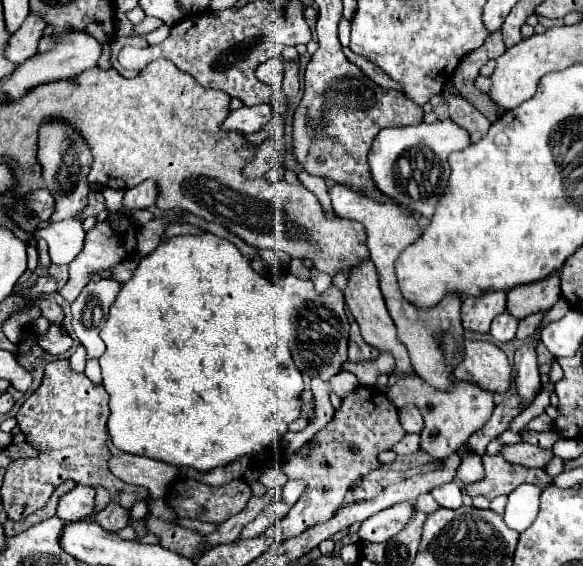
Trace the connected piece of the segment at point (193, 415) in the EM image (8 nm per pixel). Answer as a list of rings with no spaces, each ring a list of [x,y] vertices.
[[[214,234],[202,236],[176,236],[170,238],[166,244],[160,244],[150,256],[146,256],[132,278],[122,286],[120,294],[116,296],[108,320],[102,326],[102,340],[106,344],[106,352],[100,356],[102,368],[102,386],[110,396],[110,418],[108,418],[108,434],[112,444],[128,454],[148,456],[178,468],[192,468],[198,472],[210,472],[218,466],[226,466],[238,458],[248,456],[255,463],[258,454],[264,455],[266,448],[278,446],[288,430],[288,424],[300,416],[302,410],[302,372],[294,366],[288,338],[294,336],[294,304],[284,294],[278,284],[268,282],[266,278],[258,276],[250,268],[250,260],[240,254],[240,250],[224,238]]]

